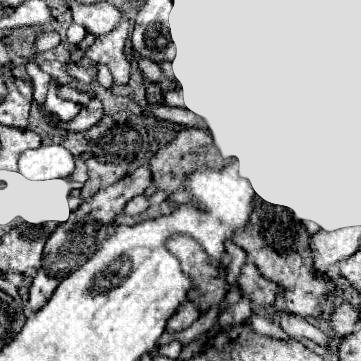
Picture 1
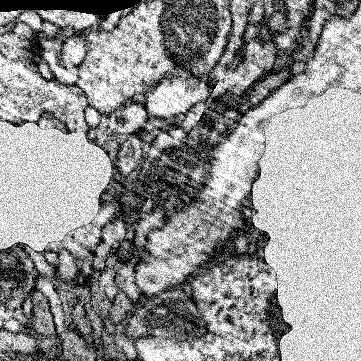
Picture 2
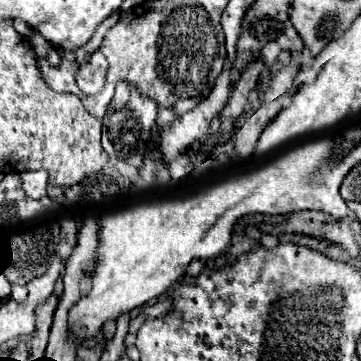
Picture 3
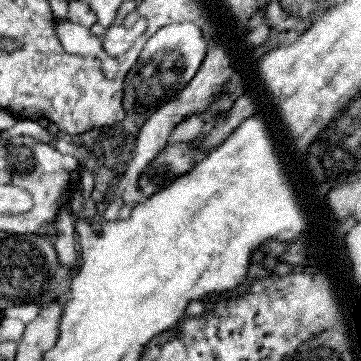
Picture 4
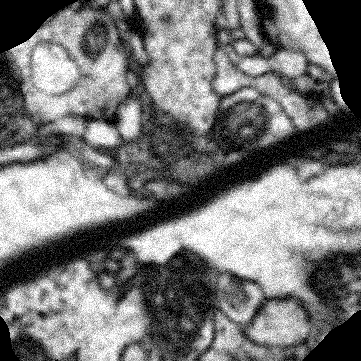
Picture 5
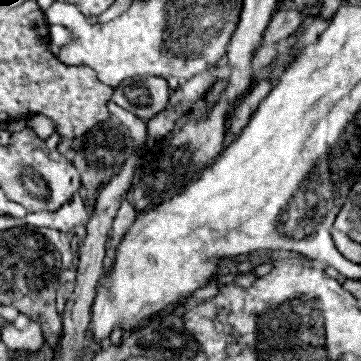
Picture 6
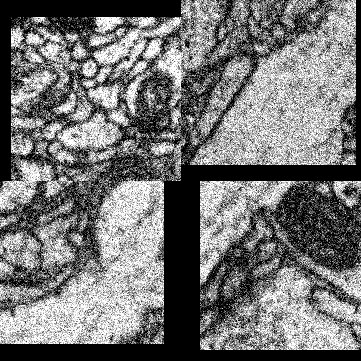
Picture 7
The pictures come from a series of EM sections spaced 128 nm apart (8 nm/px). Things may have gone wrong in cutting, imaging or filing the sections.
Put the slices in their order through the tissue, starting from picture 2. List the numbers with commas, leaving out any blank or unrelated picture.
2, 6, 3, 4, 5, 7, 1

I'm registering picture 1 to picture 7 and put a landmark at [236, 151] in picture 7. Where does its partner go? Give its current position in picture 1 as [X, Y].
[59, 338]

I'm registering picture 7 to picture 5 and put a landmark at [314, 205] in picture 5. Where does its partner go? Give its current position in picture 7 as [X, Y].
[113, 253]

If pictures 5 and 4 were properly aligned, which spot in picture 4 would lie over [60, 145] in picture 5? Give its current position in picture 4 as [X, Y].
[79, 236]

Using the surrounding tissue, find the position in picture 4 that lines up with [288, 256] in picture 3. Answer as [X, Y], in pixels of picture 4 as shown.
[307, 272]

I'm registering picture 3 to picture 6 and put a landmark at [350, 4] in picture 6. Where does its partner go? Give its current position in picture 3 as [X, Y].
[330, 48]

